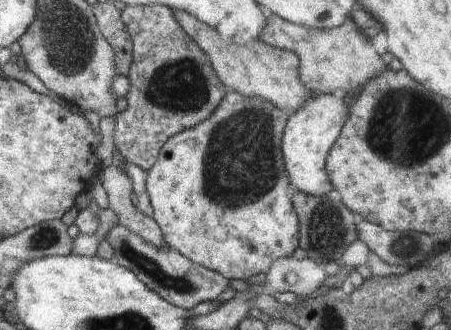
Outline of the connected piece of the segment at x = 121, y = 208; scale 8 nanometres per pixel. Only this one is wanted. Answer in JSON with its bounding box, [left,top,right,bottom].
[103,163,166,247]

